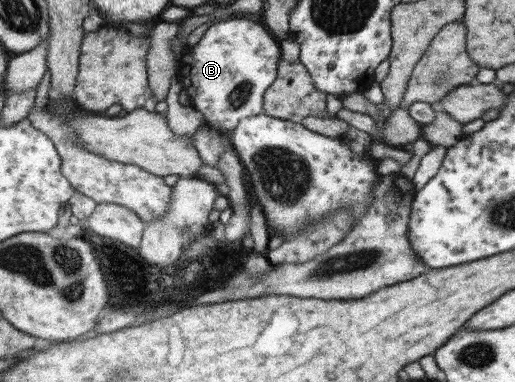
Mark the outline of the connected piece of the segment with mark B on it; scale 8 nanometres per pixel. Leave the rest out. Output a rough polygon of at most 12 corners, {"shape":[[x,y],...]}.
{"shape":[[244,17],[183,51],[178,80],[228,135],[262,113],[280,49]]}

